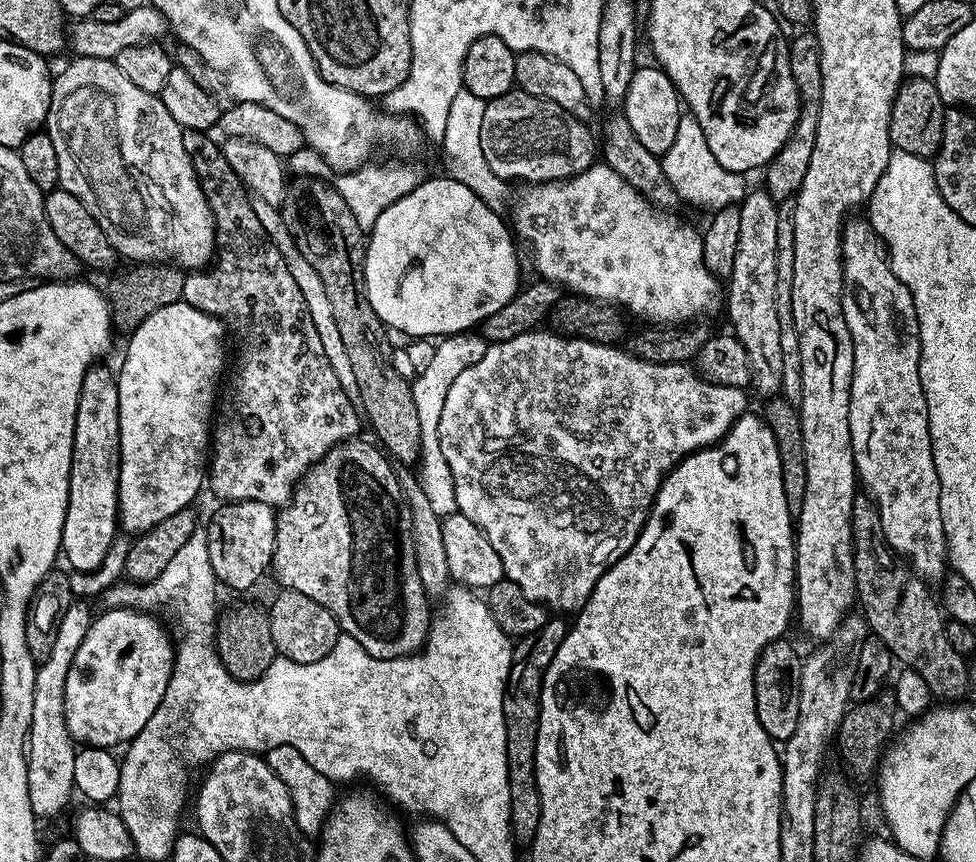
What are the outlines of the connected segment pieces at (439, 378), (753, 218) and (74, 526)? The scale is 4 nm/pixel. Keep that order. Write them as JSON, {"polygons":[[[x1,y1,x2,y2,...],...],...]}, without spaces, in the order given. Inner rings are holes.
{"polygons":[[[472,330,457,332,455,336,443,337,436,344,437,349,431,365,411,381,414,406,418,406,418,426,422,426,418,479,422,490,426,490,426,498,430,498,430,506,433,508,434,514,438,514,441,518,451,516,453,512,457,511,454,478,450,474,446,454,442,454,440,445,442,406,446,402,446,394,450,390,450,386,454,386,454,378,458,378,458,374,462,374,462,370,474,366,474,362,478,362,478,358,482,358,482,354,486,354,488,346,489,341,485,340,483,335]],[[752,189,739,204,742,218,740,233,738,234,738,254,734,254,734,270,732,270,726,284,726,308,732,328,732,334,746,346,747,357,750,358,752,370,752,386,757,392,770,398,777,395,781,389,782,378,782,349,780,348,780,322,776,312,776,272,778,246,778,216,780,208,777,201,765,190]],[[89,368,82,382,78,398,78,414,74,422,74,446,70,466,70,494,66,522,62,526,63,559,68,559,67,567,72,572,93,571,102,565,107,551,118,535,120,522,120,423,118,422,118,386,114,382,114,372,108,368]]]}

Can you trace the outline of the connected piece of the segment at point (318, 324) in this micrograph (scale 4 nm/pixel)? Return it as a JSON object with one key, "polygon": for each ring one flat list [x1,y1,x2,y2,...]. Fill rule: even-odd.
{"polygon":[[259,198,253,199,254,214,258,222,266,230,266,234,278,247,279,253,286,260,290,274,294,274,294,282,298,282,298,290,302,290,302,298,306,302,306,310,310,310,310,318,314,322,314,330,318,330,318,338,322,338,322,350,326,358,330,358,330,366,334,366,334,374,338,374,338,382,342,382,342,388,350,397,359,397,358,382,354,378,354,366,350,366,350,358,346,354,346,346,342,346,342,334,338,334,338,322,334,322,334,309,330,307,330,298,326,295,326,286,322,286,322,278,318,278,318,270,314,270,313,264,297,244,297,240,286,225,284,213,277,205]]}

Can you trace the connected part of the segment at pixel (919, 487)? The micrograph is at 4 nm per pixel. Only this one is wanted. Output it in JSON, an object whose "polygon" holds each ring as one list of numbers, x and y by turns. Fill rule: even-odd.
{"polygon":[[852,218,844,225,842,238,842,254,844,255,844,293,842,294,842,310,846,318,846,326,850,330,850,338,854,346,854,374,850,386,850,438,852,439,852,453,856,463,856,475,859,483,864,484,867,495,876,505,880,515,880,528,884,531,884,538,888,541,889,548,896,553,897,557,903,558,910,565,913,573,925,582,932,580,943,581,950,568,948,559,948,543,946,534,942,530,942,514,940,513,940,479,936,469,936,453,930,438,930,422,928,421,928,407,926,406,926,394,922,390,920,381,920,323,914,306,914,298,910,290,896,277,888,258,888,248,884,245,884,239,877,234,867,219]]}

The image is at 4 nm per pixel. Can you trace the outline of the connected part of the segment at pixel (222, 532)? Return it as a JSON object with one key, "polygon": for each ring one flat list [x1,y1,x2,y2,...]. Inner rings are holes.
{"polygon":[[234,500,219,505,212,525,206,528,208,545,210,546,210,566,214,566,214,574,221,585,233,588,236,592,244,592,252,588,260,580,260,575,269,571,272,556,276,553,276,518,277,509,266,502,250,502,249,500]]}

